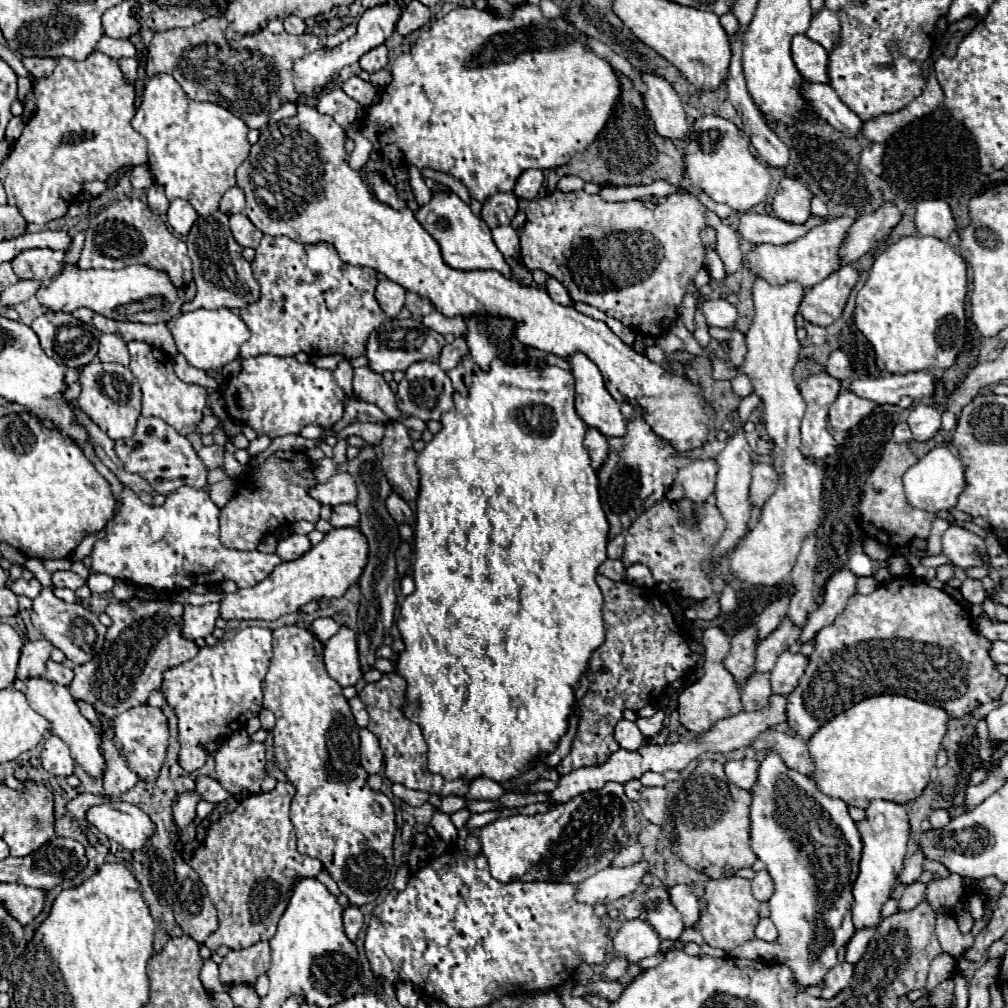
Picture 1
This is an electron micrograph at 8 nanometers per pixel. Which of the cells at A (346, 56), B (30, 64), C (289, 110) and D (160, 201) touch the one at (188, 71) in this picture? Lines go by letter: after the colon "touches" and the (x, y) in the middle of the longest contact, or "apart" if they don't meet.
A: touches (292, 75)
B: apart
C: touches (279, 107)
D: apart

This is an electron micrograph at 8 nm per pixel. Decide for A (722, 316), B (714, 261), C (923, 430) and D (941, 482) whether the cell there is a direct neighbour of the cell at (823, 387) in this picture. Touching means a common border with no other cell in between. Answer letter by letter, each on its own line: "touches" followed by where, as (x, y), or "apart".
A: apart
B: apart
C: apart
D: apart

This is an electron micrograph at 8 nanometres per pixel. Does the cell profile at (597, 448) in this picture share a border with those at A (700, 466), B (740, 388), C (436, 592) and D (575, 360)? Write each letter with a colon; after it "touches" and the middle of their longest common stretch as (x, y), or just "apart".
A: apart
B: apart
C: touches (587, 450)
D: touches (597, 430)

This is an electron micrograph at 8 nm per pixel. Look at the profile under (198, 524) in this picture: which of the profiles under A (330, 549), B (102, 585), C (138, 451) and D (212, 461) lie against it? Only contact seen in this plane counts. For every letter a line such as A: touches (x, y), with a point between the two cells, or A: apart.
A: touches (262, 579)
B: touches (104, 573)
C: touches (183, 486)
D: apart

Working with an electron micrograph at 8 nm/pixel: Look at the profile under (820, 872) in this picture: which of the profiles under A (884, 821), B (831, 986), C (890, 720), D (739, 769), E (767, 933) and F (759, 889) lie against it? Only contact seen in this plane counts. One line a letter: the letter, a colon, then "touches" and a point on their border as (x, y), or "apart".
A: touches (856, 877)
B: touches (827, 971)
C: touches (825, 793)
D: touches (757, 775)
E: touches (775, 929)
F: touches (772, 882)

